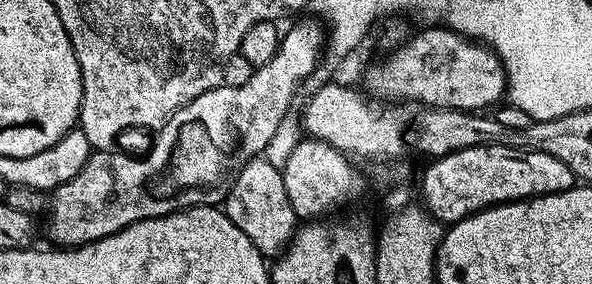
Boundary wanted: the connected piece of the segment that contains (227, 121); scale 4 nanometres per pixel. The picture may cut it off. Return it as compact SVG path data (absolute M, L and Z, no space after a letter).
M299 21L288 33L286 30L279 42L277 55L273 55L273 59L269 63L258 66L255 74L249 79L249 83L241 83L241 87L229 87L228 85L221 84L215 89L210 89L201 95L197 95L197 99L193 99L188 105L182 105L177 112L171 114L171 118L165 124L159 126L157 132L154 134L154 137L156 136L155 146L152 147L151 154L148 157L130 157L127 153L119 153L120 151L92 152L91 158L85 163L85 167L81 167L81 171L77 171L77 175L73 175L73 179L69 179L69 183L57 187L50 194L49 212L46 214L46 217L48 216L47 233L55 240L52 242L59 247L88 245L91 241L99 241L102 237L113 235L133 223L144 221L147 217L164 217L170 213L177 212L178 209L192 209L198 205L218 206L220 203L226 202L227 192L231 189L231 184L237 179L241 167L246 161L251 161L254 157L262 154L263 148L269 143L269 139L273 139L273 134L276 133L277 127L281 127L281 119L288 117L289 112L292 110L290 109L291 100L294 99L299 85L301 89L301 86L311 76L313 70L319 68L321 58L325 53L325 29L322 24L319 25L314 25L311 21Z

